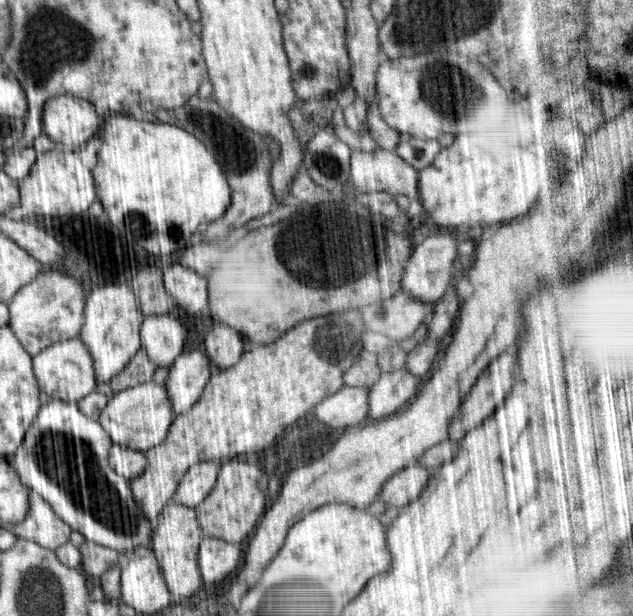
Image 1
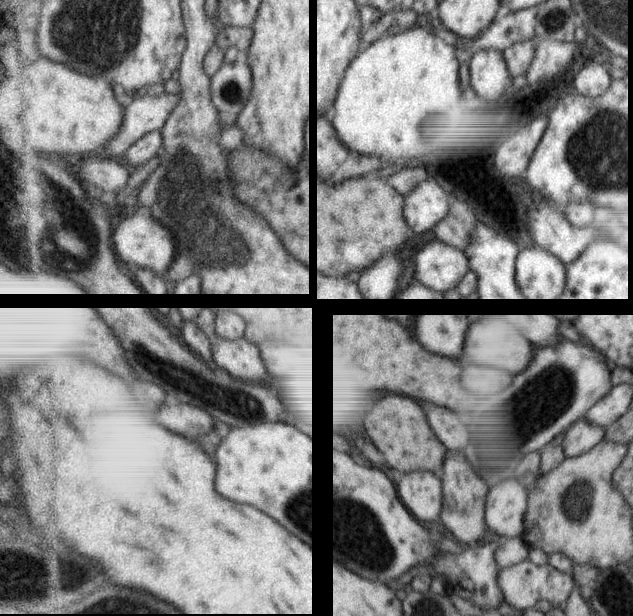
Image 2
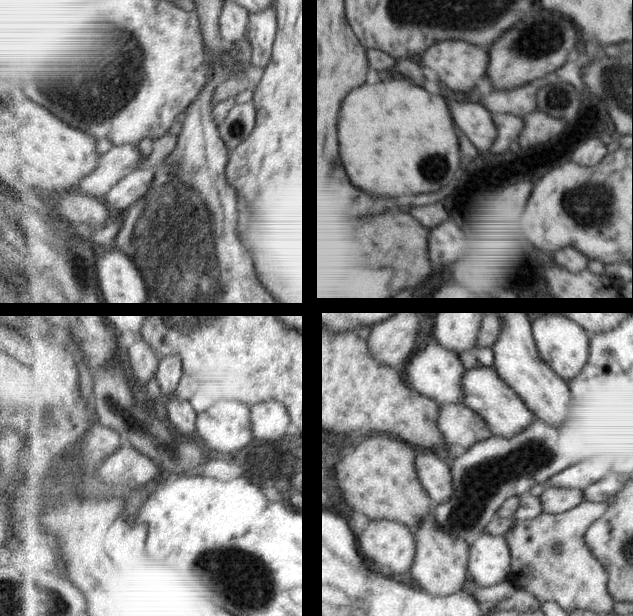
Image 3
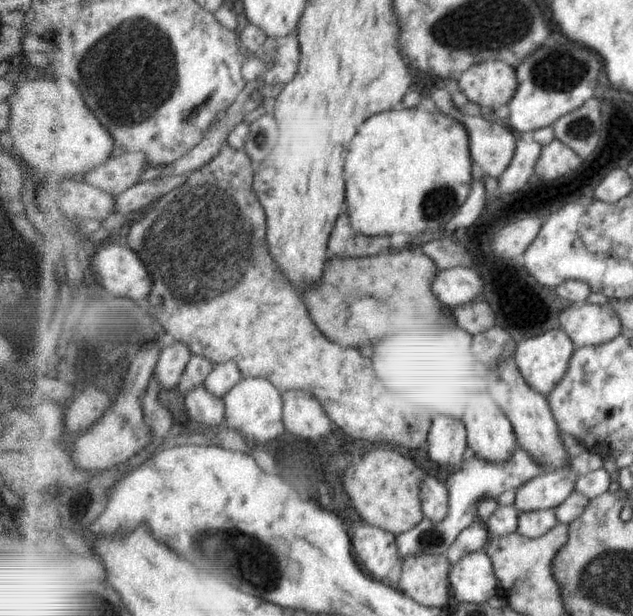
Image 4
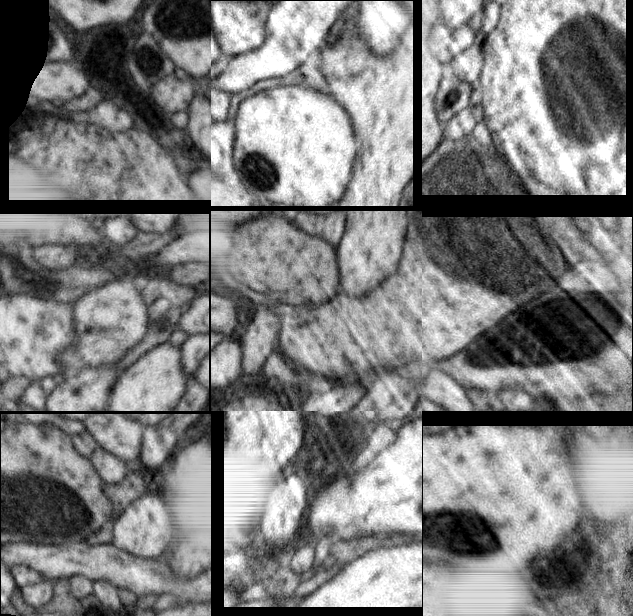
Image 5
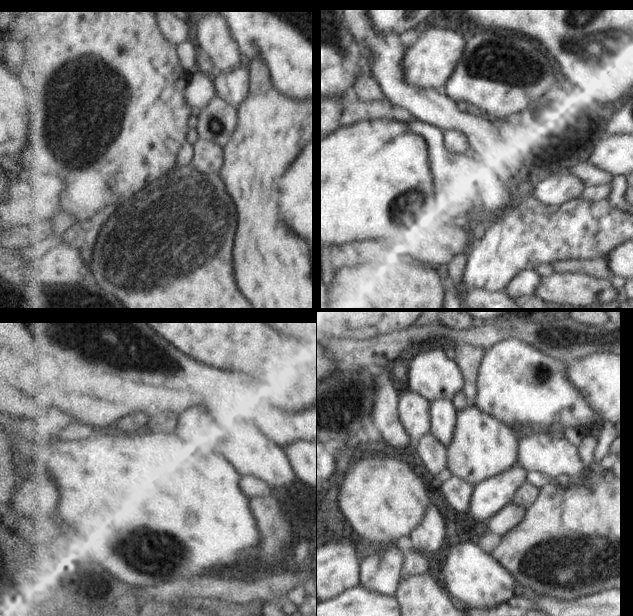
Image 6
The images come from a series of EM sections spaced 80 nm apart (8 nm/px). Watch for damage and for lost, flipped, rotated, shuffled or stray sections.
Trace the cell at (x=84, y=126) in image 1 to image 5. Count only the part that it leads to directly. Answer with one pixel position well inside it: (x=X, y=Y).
(x=235, y=31)

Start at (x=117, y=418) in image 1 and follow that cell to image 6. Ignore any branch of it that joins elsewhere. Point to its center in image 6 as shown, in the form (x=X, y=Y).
(x=481, y=448)

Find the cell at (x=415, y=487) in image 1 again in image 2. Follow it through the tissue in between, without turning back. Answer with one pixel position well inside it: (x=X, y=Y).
(x=183, y=419)

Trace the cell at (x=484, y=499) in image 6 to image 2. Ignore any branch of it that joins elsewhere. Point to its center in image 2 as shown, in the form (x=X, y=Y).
(x=614, y=404)

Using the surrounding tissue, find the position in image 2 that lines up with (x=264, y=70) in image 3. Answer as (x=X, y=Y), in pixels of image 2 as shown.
(x=250, y=29)

